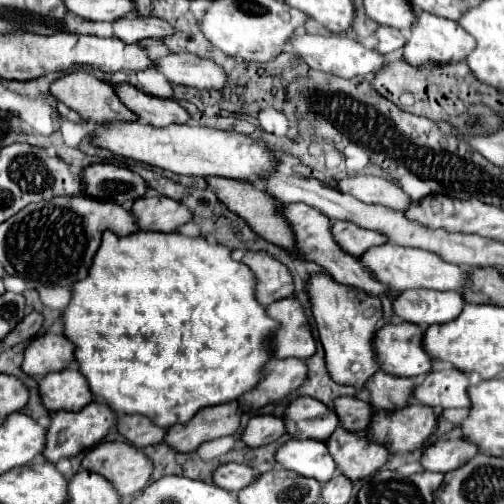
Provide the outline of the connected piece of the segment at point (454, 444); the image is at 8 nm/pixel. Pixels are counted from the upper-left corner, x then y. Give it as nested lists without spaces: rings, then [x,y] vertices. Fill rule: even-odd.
[[[467,438],[439,440],[423,452],[421,464],[429,472],[447,474],[449,470],[455,470],[457,466],[463,466],[465,462],[469,462],[475,454],[479,454],[479,448],[475,446],[475,442]]]

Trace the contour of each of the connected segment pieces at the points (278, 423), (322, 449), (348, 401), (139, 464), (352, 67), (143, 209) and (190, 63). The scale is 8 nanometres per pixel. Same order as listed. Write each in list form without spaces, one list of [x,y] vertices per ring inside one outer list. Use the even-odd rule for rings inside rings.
[[[255,416],[249,420],[241,440],[249,448],[259,448],[259,446],[267,446],[267,444],[275,442],[283,434],[287,434],[287,428],[285,428],[285,422],[281,418],[277,418],[277,416]]]
[[[289,440],[277,450],[275,460],[287,470],[317,478],[321,484],[329,482],[337,470],[325,442],[317,440]]]
[[[343,396],[343,398],[337,398],[333,402],[333,408],[339,416],[339,422],[343,428],[351,430],[351,432],[365,432],[369,430],[371,426],[371,420],[373,420],[373,406],[369,402],[363,402],[355,396]]]
[[[101,442],[93,446],[83,458],[83,468],[105,476],[123,496],[139,494],[153,474],[153,462],[129,442]]]
[[[303,34],[303,36],[293,36],[289,40],[293,52],[311,68],[321,70],[321,72],[329,72],[341,78],[353,78],[353,76],[371,76],[377,70],[381,70],[381,66],[387,62],[379,52],[375,50],[367,50],[363,44],[359,44],[353,36],[347,34],[325,34],[325,36],[311,36],[311,34]]]
[[[145,196],[133,204],[133,214],[141,230],[177,232],[179,226],[193,220],[193,212],[167,196]]]
[[[169,54],[155,58],[153,68],[175,84],[195,88],[221,88],[225,84],[225,72],[221,66],[195,54]]]

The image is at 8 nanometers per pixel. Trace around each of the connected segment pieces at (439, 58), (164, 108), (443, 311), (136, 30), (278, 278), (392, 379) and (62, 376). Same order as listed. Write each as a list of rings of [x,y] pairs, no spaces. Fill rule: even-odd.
[[[421,12],[409,30],[409,38],[403,46],[403,58],[413,66],[419,66],[425,62],[433,62],[433,64],[459,62],[473,50],[473,46],[475,46],[473,36],[467,34],[457,22],[445,20],[441,16],[429,14],[429,12]]]
[[[115,86],[115,92],[121,98],[121,102],[129,110],[133,110],[145,124],[169,126],[169,124],[187,124],[191,120],[189,112],[171,98],[151,96],[135,86],[123,86],[123,88]]]
[[[405,290],[393,302],[393,310],[399,318],[431,326],[451,322],[461,314],[465,300],[461,292],[437,292],[437,290]]]
[[[127,14],[121,20],[113,22],[113,32],[119,40],[123,40],[125,44],[133,44],[133,42],[141,42],[143,38],[165,38],[173,32],[171,24],[167,24],[161,18],[145,18],[145,16],[137,16],[137,14]]]
[[[265,250],[247,252],[243,256],[243,264],[247,264],[257,276],[257,300],[263,306],[269,306],[277,300],[289,298],[293,294],[293,278],[285,264],[267,254]]]
[[[377,372],[365,388],[371,392],[371,404],[375,410],[401,410],[409,406],[409,400],[413,398],[415,382],[411,378],[401,378],[401,376],[391,376],[387,372]]]
[[[61,370],[47,374],[39,382],[41,398],[47,410],[81,410],[93,400],[91,388],[79,370]]]

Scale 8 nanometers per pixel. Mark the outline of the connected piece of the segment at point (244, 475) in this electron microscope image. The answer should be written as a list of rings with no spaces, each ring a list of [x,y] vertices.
[[[223,464],[215,470],[213,474],[213,484],[217,484],[219,488],[225,488],[229,492],[239,492],[245,486],[249,486],[259,474],[247,466],[247,464]]]

